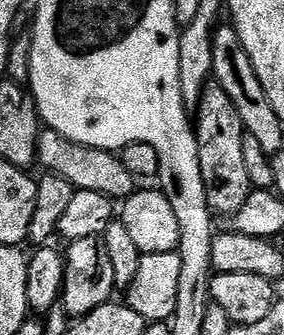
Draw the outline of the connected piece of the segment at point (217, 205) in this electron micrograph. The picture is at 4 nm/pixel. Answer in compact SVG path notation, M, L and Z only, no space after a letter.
M210 81L202 88L195 114L199 169L203 169L203 189L207 193L207 205L218 216L231 217L239 213L239 209L243 209L243 201L247 201L251 190L247 165L243 162L245 126L239 117L239 109L235 109L235 101L231 101L231 97L223 93L216 81Z

